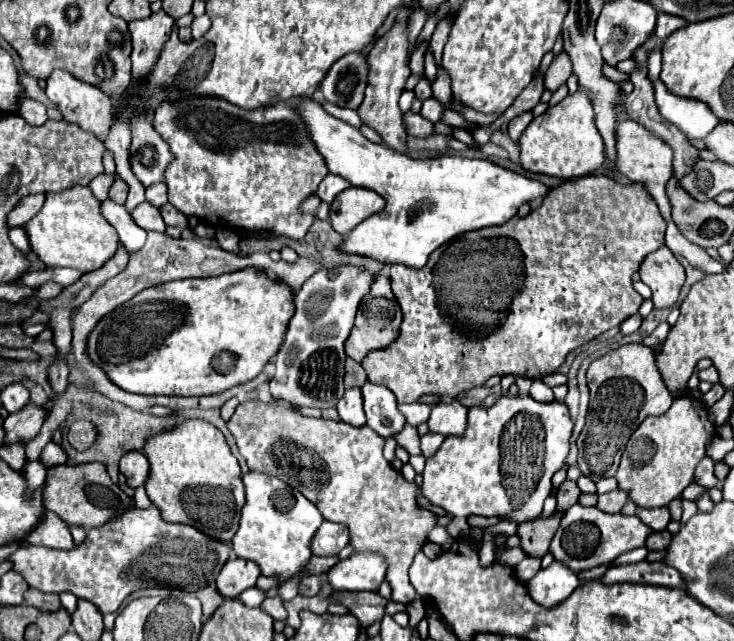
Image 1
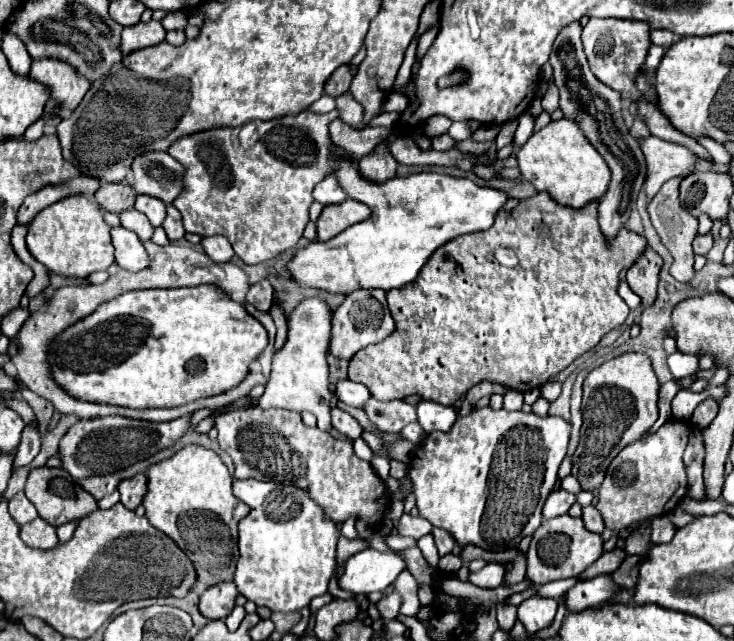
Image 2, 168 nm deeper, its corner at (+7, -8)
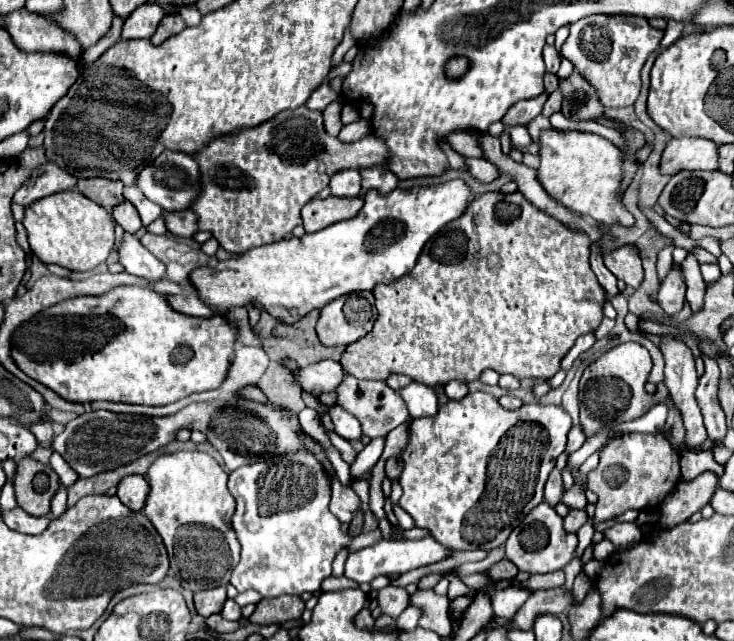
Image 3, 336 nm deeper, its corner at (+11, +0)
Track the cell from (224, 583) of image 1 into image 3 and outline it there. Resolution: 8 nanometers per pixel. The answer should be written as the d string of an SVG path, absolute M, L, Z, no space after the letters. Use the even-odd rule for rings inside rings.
M210 588L202 592L194 592L194 606L200 616L210 616L222 610L226 602L226 588Z

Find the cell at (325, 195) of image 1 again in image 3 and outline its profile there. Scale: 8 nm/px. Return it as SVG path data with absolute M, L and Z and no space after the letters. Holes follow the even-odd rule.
M344 170L332 176L330 190L332 190L332 196L338 196L338 198L354 198L360 194L360 184L362 184L362 176L358 170Z

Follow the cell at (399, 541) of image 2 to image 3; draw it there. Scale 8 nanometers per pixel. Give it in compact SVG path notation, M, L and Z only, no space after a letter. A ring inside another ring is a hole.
M306 450L236 468L230 472L228 490L238 504L232 526L242 544L240 564L230 578L230 584L238 592L258 590L264 598L318 592L322 580L330 576L332 562L340 550L356 552L376 542L374 532L352 536L342 530L342 522L328 510L328 476L322 464Z

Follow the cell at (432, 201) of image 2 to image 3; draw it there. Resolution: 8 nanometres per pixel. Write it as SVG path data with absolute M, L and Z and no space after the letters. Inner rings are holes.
M452 180L446 184L432 186L432 188L412 188L412 190L396 188L388 196L380 196L378 192L370 190L364 198L366 204L356 218L328 226L314 234L304 234L302 238L294 238L294 236L284 238L280 242L252 248L246 254L240 254L236 258L200 266L194 272L190 272L190 280L194 288L198 290L198 294L210 306L214 306L220 314L226 314L234 306L252 304L252 306L258 306L260 310L266 310L274 318L278 318L282 324L294 324L296 320L304 318L310 310L318 310L326 306L338 296L372 290L378 282L390 284L396 278L408 274L414 268L424 244L442 226L462 216L470 200L472 200L472 192L462 180Z

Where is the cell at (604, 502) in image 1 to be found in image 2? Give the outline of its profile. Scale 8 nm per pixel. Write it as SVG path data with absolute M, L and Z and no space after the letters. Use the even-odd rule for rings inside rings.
M586 506L584 508L584 514L582 514L582 520L584 520L584 526L590 530L590 532L602 532L604 530L604 520L598 512L596 506Z

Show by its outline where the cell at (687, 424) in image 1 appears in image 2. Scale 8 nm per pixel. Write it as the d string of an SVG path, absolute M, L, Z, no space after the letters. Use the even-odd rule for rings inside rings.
M670 418L654 434L644 434L640 440L628 444L608 466L606 478L598 490L600 514L606 526L624 530L634 522L650 520L654 516L670 514L678 502L688 494L686 466L682 454L694 426L690 422Z

